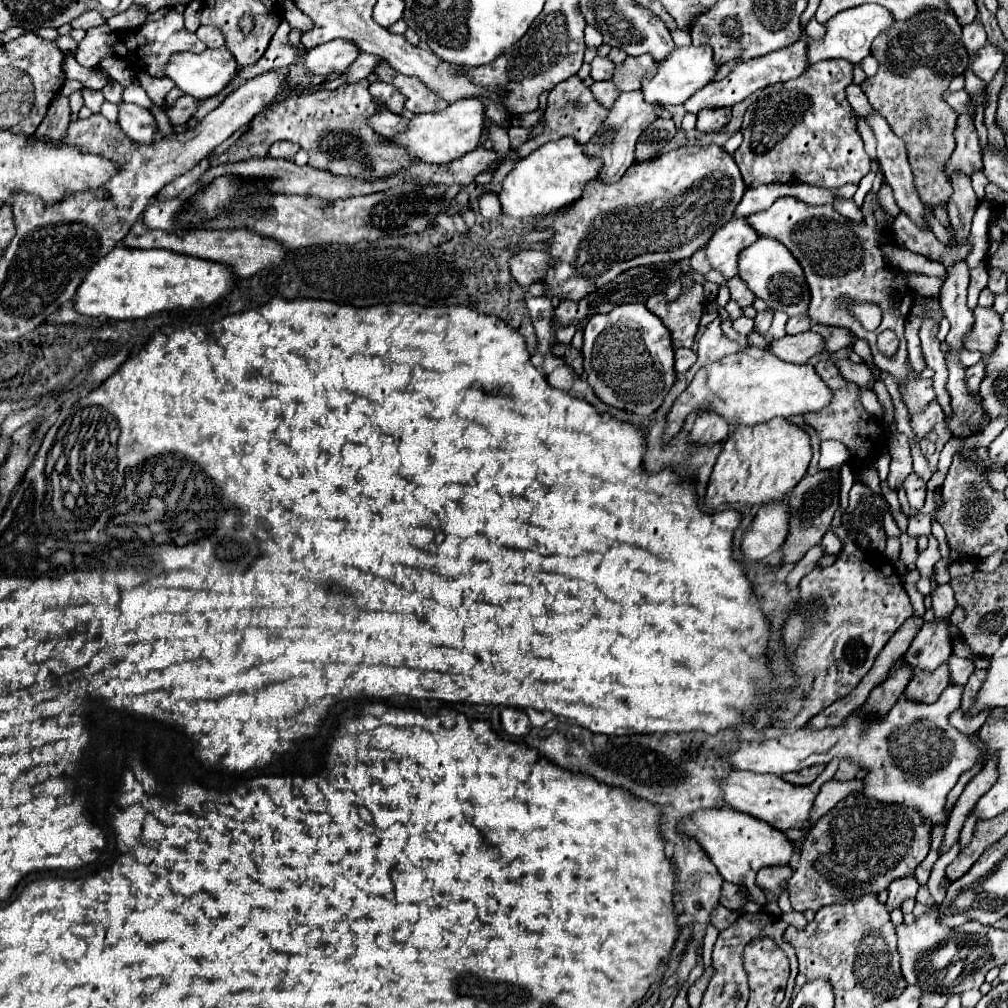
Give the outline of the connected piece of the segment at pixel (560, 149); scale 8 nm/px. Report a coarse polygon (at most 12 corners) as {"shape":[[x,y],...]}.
{"shape":[[573,137],[519,159],[499,193],[505,215],[549,215],[597,179]]}

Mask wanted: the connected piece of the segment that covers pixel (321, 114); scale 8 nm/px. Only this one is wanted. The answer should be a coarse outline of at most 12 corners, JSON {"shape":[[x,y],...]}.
{"shape":[[367,79],[293,95],[251,121],[211,165],[289,139],[315,169],[387,177],[411,159],[367,119]]}

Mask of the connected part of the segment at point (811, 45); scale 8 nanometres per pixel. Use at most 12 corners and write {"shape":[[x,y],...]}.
{"shape":[[881,5],[833,15],[807,61],[867,57],[873,37],[895,23]]}

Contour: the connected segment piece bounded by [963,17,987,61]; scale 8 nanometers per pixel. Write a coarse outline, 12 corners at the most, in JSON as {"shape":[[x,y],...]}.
{"shape":[[979,17],[963,27],[963,43],[971,55],[987,43]]}

